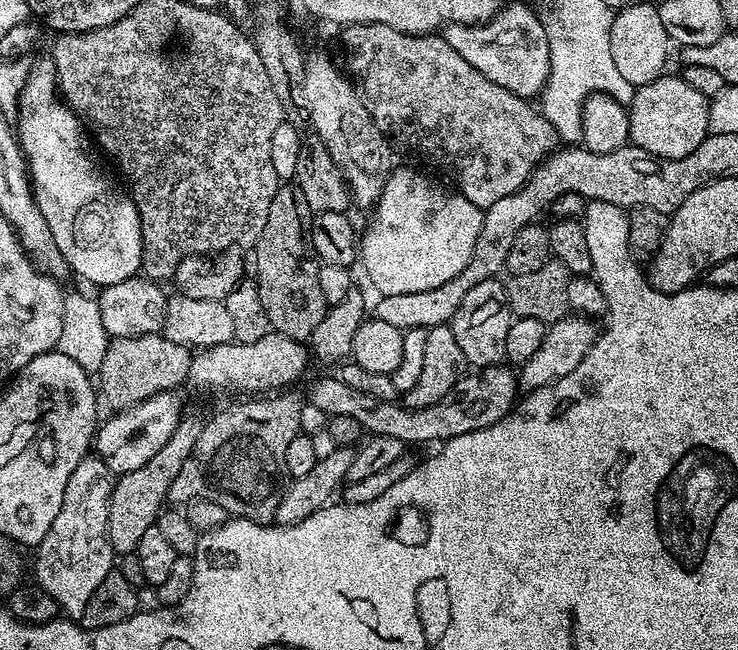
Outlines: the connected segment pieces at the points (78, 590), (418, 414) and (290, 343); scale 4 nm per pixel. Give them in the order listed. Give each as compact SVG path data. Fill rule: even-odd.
M90 456L80 460L70 482L66 484L66 494L62 494L62 510L58 510L58 518L54 518L50 530L46 530L46 538L42 538L42 542L35 545L35 583L42 590L46 590L46 594L54 598L54 602L67 619L79 621L83 617L86 602L90 602L94 590L98 590L98 586L102 586L104 579L114 571L114 562L112 564L114 553L112 544L108 541L108 507L113 487L114 473L104 462Z
M496 364L493 368L469 371L461 376L460 381L450 390L450 394L438 398L434 406L425 408L407 408L403 402L362 394L362 390L346 386L346 382L342 382L336 374L313 382L310 402L324 411L328 418L336 415L353 417L365 433L398 438L406 446L432 443L435 445L450 438L458 438L458 434L470 434L474 430L488 428L509 415L518 400L516 392L518 393L517 373L504 364Z
M269 331L258 342L253 344L242 344L233 342L214 346L213 348L199 349L193 355L192 365L188 371L188 380L196 388L204 392L248 392L244 394L264 394L267 388L284 388L292 384L308 368L310 352L301 341L294 338L286 338L281 332Z

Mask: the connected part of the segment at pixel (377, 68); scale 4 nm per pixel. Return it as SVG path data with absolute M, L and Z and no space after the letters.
M349 24L343 29L343 32L344 48L348 51L349 69L347 68L347 71L358 81L358 88L362 93L364 105L368 107L368 112L380 127L380 131L397 149L405 148L406 151L413 152L422 163L437 168L446 179L452 180L451 187L470 202L474 202L474 206L483 210L494 206L494 202L498 202L498 198L506 198L506 194L514 194L531 178L536 165L541 164L546 157L551 156L556 151L558 137L554 126L550 126L550 122L545 116L537 111L533 105L532 109L528 105L531 103L525 97L510 94L510 90L502 90L502 86L498 86L498 82L490 82L490 78L486 74L478 74L478 70L474 70L474 66L470 66L470 62L466 62L466 58L462 58L462 54L458 54L458 50L454 50L454 46L450 46L450 42L446 42L443 35L415 36L414 34L406 34L402 30L394 30L394 26L386 26L385 24Z

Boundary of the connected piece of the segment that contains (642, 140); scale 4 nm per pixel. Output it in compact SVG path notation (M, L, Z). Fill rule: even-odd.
M663 74L656 80L637 87L632 94L632 103L627 107L631 143L640 151L649 152L651 156L657 156L663 160L686 158L686 154L694 154L694 150L698 150L698 146L702 146L702 142L710 135L708 131L709 103L709 97L694 90L694 86L690 86L690 82L686 82L680 74L676 76Z

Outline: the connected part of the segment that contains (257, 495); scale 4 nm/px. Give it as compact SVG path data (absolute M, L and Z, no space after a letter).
M248 398L245 404L232 404L205 423L202 434L198 434L198 442L194 442L194 450L190 450L190 458L186 458L168 491L168 500L173 505L187 506L196 500L205 500L217 503L233 517L254 520L257 524L268 524L275 517L286 487L284 467L290 458L288 451L296 436L301 435L300 404L292 400L264 399L268 398Z

